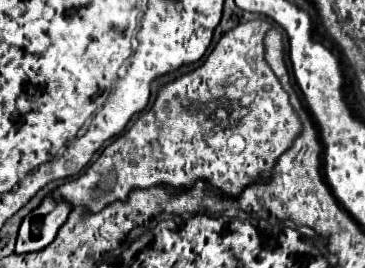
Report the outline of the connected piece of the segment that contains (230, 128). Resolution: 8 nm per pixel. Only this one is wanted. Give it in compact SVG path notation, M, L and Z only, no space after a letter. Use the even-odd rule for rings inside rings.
M260 18L226 32L200 68L180 76L174 84L166 84L152 108L126 134L108 144L80 178L54 190L56 198L98 212L108 202L124 200L134 188L156 184L188 188L194 180L206 178L226 196L238 196L244 186L266 180L274 162L300 132L300 120L288 102L288 94L264 62L262 40L268 28L270 22ZM244 96L246 114L242 114ZM232 134L244 136L244 152L230 154L226 140Z

